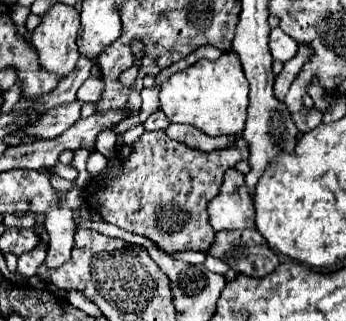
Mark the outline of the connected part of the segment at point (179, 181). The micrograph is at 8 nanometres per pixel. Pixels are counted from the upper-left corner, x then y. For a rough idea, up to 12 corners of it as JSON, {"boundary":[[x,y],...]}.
{"boundary":[[146,131],[90,203],[162,251],[208,251],[206,205],[244,139],[202,153]]}

